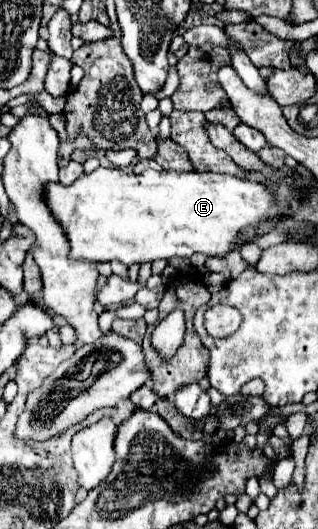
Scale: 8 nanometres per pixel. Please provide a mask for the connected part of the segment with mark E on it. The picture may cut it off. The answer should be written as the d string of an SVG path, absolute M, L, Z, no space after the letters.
M97 168L91 174L83 174L81 178L77 178L71 186L63 186L61 182L49 182L45 186L45 204L51 210L51 214L55 216L55 220L61 224L63 232L67 234L69 240L69 254L71 258L79 260L89 260L89 262L111 262L111 260L119 260L125 266L131 264L143 264L143 262L153 262L159 258L173 258L173 256L181 256L181 258L189 258L193 252L203 252L205 256L225 256L229 250L233 250L233 242L237 232L247 226L247 224L261 224L261 222L271 222L271 218L279 218L281 214L287 214L287 202L275 202L271 190L267 190L263 184L251 182L249 178L235 178L235 176L227 176L227 174L213 174L213 172L155 172L155 170L145 170L143 174L135 176L133 172L125 172L121 168Z

